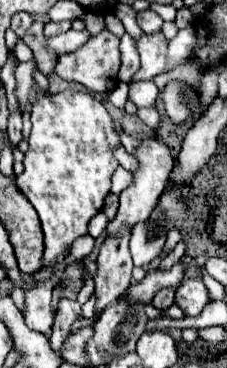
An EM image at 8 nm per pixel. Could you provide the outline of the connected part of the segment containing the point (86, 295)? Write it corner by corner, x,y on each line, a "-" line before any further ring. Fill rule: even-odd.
84,266
84,269
86,270
86,280
84,283
84,286
79,291
77,296
77,301
83,305
94,293
94,281
93,278
88,278
88,270

